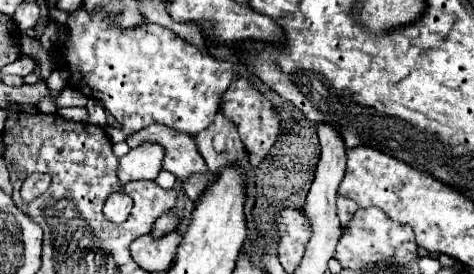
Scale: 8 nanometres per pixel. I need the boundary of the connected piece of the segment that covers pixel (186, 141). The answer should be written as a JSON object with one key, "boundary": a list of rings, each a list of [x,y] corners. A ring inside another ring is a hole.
{"boundary":[[[150,124],[148,128],[130,134],[126,142],[130,148],[144,142],[162,144],[166,148],[162,168],[172,172],[180,180],[186,180],[198,172],[206,174],[206,164],[192,142],[192,136],[184,132],[172,132],[172,128],[164,128],[164,124]]]}

